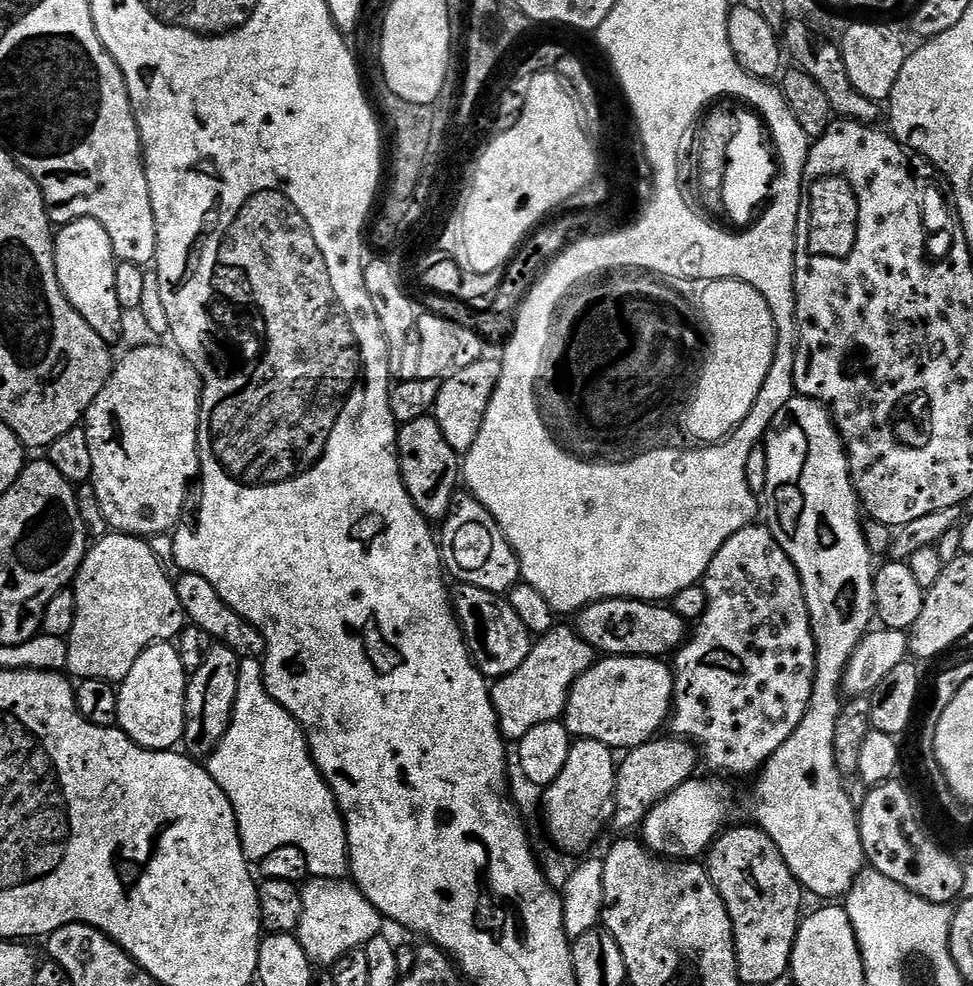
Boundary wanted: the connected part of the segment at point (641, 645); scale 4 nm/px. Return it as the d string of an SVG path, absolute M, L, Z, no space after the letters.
M600 600L580 609L574 620L576 633L604 656L668 658L679 652L690 635L689 621L678 615L672 606L646 600Z

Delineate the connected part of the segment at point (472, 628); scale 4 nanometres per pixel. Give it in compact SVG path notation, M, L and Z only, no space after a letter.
M456 584L450 595L476 669L492 682L514 674L514 670L518 670L518 666L526 662L534 643L532 631L522 623L522 618L518 618L514 606L510 606L503 595L490 590L478 590L478 586L469 584Z

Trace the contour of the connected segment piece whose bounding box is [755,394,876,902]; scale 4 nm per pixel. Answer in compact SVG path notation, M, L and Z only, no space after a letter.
M796 394L791 400L786 402L786 406L782 406L782 410L778 410L778 414L774 418L774 422L768 427L768 434L764 437L762 445L766 452L766 484L762 495L762 512L768 515L766 526L774 534L774 538L778 542L778 546L782 546L782 550L790 558L790 562L794 566L794 570L798 574L798 578L802 582L802 590L806 598L806 606L810 614L810 622L812 623L812 633L816 639L816 681L812 687L812 703L808 713L802 718L802 722L798 726L798 730L794 730L794 734L783 744L779 750L768 759L762 771L759 773L756 784L756 820L761 832L765 832L769 838L778 846L778 850L782 854L782 858L786 862L786 866L794 874L794 878L799 882L801 889L805 893L813 892L816 896L821 896L821 901L832 902L835 896L840 898L847 897L849 890L856 883L857 878L865 871L866 853L864 851L864 837L860 834L860 822L858 819L858 808L848 797L848 792L844 789L845 777L840 769L837 768L835 762L835 728L836 723L842 715L842 704L840 706L840 696L842 697L842 681L847 670L848 663L851 662L851 656L854 655L856 647L863 642L864 636L869 634L874 624L876 616L876 581L874 579L874 564L872 568L872 548L868 545L868 540L864 537L864 528L860 525L860 512L862 516L862 505L856 495L856 488L852 485L852 469L848 466L848 454L844 451L844 444L840 440L840 434L836 431L836 425L832 423L832 414L816 400L811 400L805 396Z

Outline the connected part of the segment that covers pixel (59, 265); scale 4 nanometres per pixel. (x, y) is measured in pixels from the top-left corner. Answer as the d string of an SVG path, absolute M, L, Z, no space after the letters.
M75 220L63 225L55 233L56 273L64 296L78 310L78 314L90 324L90 330L101 336L105 342L113 342L120 336L120 323L126 313L118 302L114 290L114 274L118 263L110 234L93 220Z

